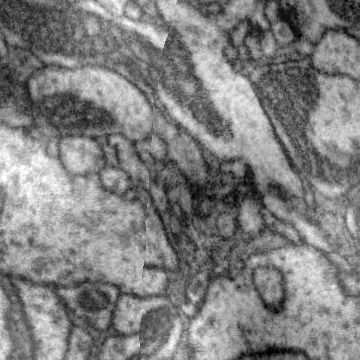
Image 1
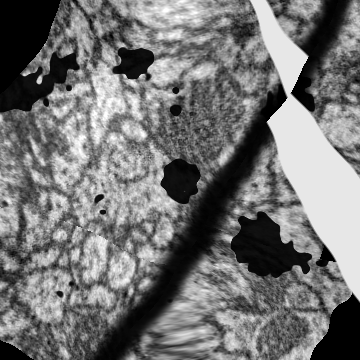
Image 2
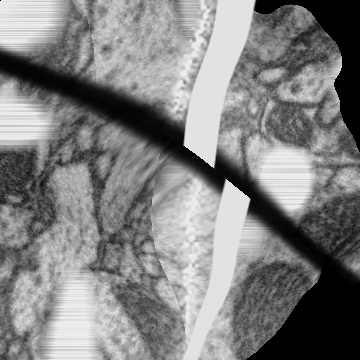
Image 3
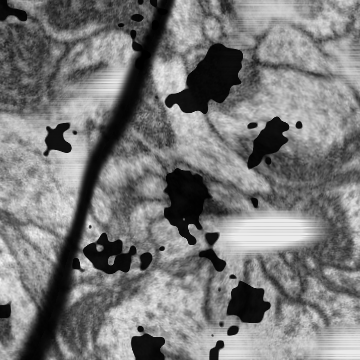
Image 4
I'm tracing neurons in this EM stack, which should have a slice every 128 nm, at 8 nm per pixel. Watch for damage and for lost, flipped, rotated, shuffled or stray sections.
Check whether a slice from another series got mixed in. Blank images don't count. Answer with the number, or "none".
2

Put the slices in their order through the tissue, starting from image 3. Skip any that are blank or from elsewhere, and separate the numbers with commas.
3, 1, 4

